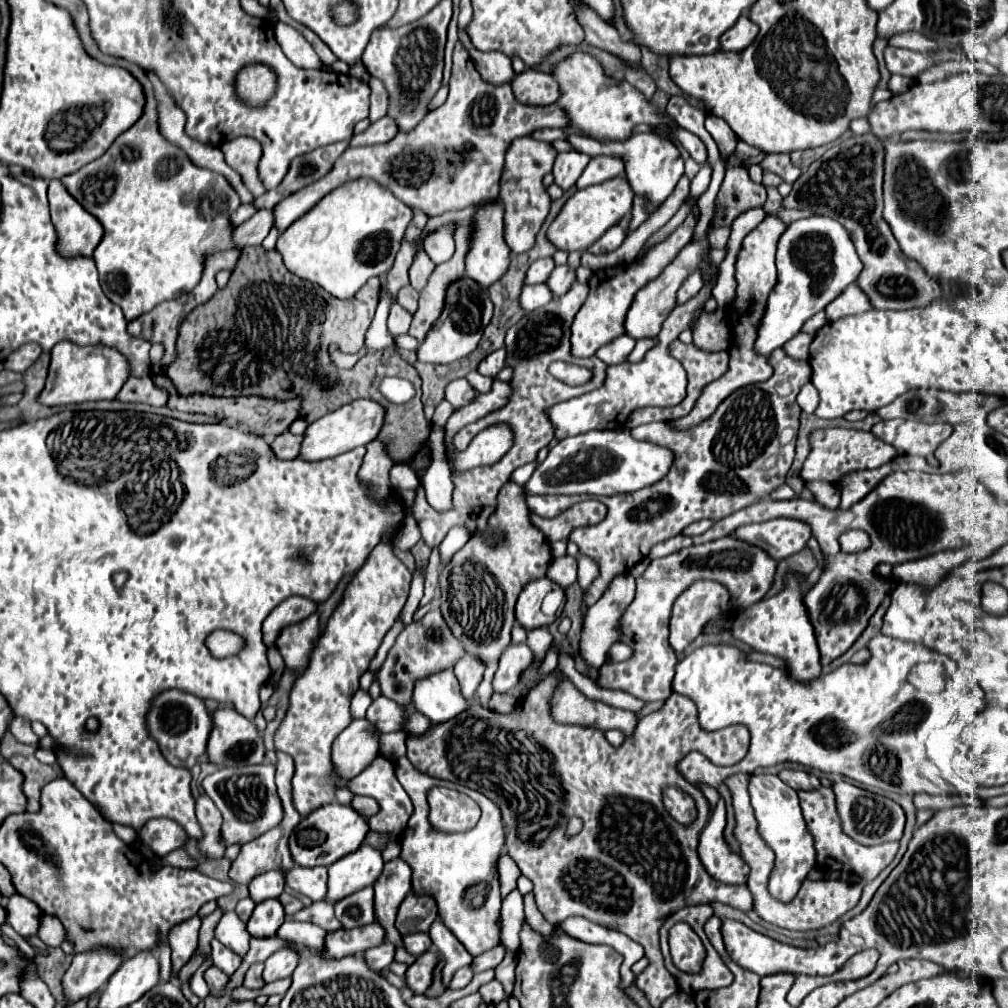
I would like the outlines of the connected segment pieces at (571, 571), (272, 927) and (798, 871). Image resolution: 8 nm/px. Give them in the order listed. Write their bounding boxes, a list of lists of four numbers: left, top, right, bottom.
[[546,557,576,587],[248,899,284,937],[750,773,816,901]]

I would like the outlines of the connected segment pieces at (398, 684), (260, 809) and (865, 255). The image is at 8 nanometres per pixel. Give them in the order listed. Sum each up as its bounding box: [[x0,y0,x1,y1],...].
[[378,607,464,703],[202,763,282,845],[784,133,954,309]]

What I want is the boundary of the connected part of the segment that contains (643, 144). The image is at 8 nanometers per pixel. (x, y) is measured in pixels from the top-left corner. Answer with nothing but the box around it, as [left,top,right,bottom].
[566,129,684,209]

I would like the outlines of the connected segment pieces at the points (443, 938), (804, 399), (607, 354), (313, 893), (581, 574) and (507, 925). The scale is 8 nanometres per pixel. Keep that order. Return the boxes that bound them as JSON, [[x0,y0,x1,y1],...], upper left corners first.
[[430,919,472,989],[798,383,818,413],[596,335,636,365],[284,867,326,901],[578,557,598,593],[500,889,524,953]]

